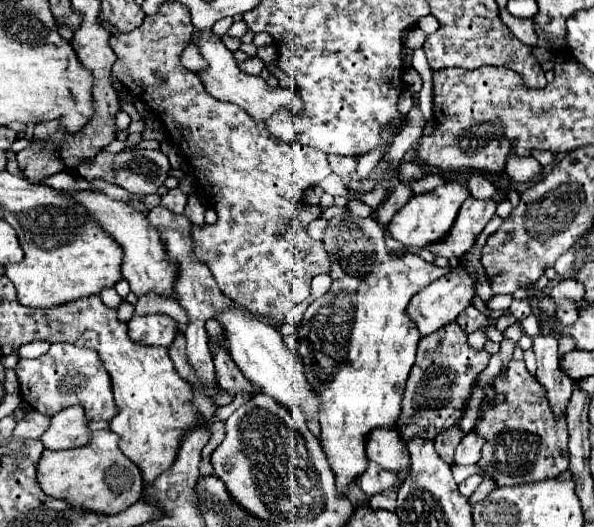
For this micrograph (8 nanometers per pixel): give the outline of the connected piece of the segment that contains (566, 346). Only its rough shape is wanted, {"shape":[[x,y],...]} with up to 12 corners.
{"shape":[[560,335],[560,361],[566,353],[578,349],[574,337],[570,335]]}

